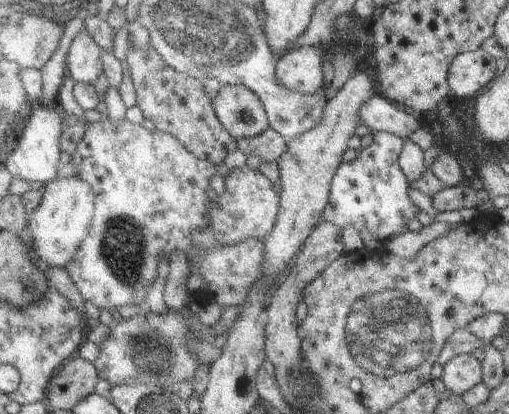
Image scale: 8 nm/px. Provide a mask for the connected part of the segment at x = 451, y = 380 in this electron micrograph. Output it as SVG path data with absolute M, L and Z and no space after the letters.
M461 353L451 357L442 366L441 382L453 395L460 395L472 386L481 383L480 362L472 353Z

